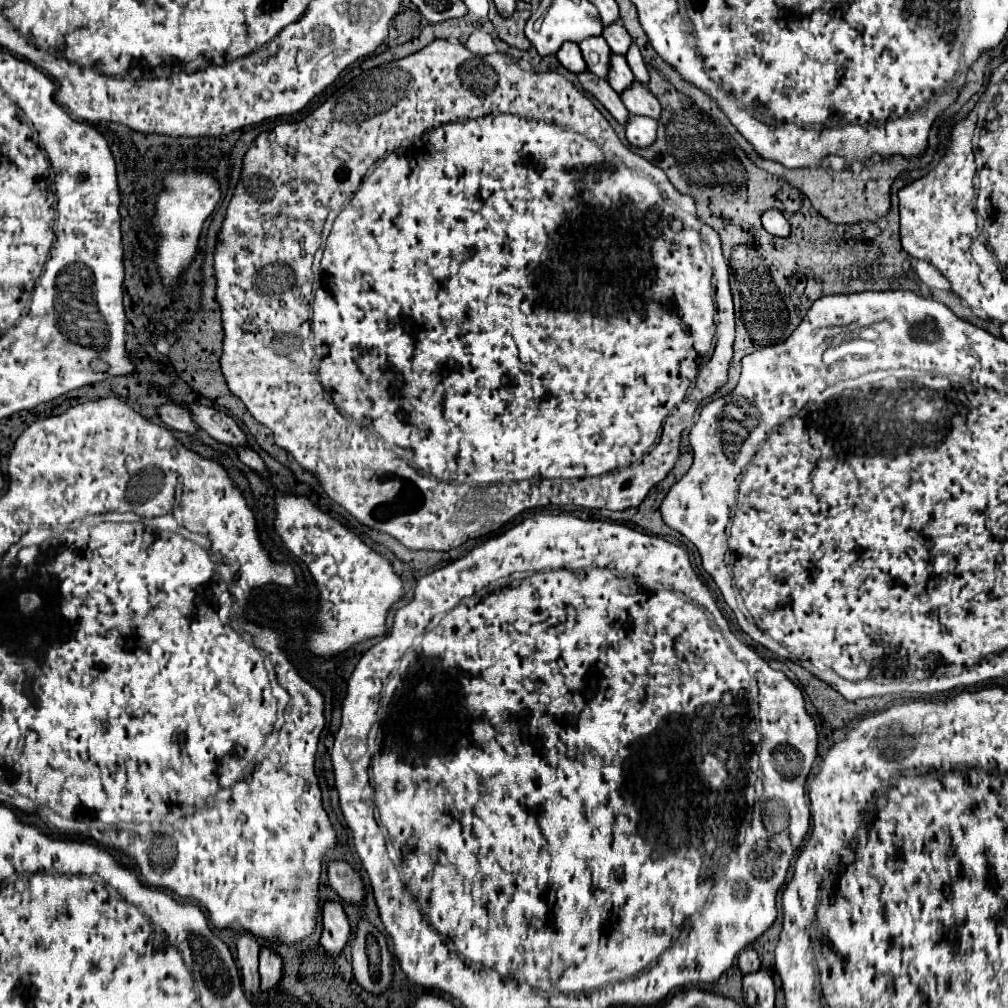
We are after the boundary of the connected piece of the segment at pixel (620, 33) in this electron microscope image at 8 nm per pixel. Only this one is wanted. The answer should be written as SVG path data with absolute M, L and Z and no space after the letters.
M611 24L609 28L603 28L603 38L607 40L609 48L613 54L627 54L627 48L631 46L631 36L629 32L623 28L623 24Z

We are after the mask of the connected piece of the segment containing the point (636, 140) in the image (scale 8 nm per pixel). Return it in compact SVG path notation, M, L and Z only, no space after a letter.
M631 116L631 120L625 126L629 144L639 146L639 148L651 146L657 136L657 126L659 124L647 116Z

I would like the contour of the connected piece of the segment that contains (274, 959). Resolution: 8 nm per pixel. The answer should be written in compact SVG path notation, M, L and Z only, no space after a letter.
M261 948L259 974L261 974L261 990L263 992L271 992L273 988L277 988L283 978L283 960L269 948Z

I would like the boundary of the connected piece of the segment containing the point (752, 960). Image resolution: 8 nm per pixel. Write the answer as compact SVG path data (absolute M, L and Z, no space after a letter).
M751 948L743 950L743 952L739 954L739 968L741 968L743 974L749 974L749 972L757 972L757 970L761 970L761 960L759 960L757 952L751 950Z

